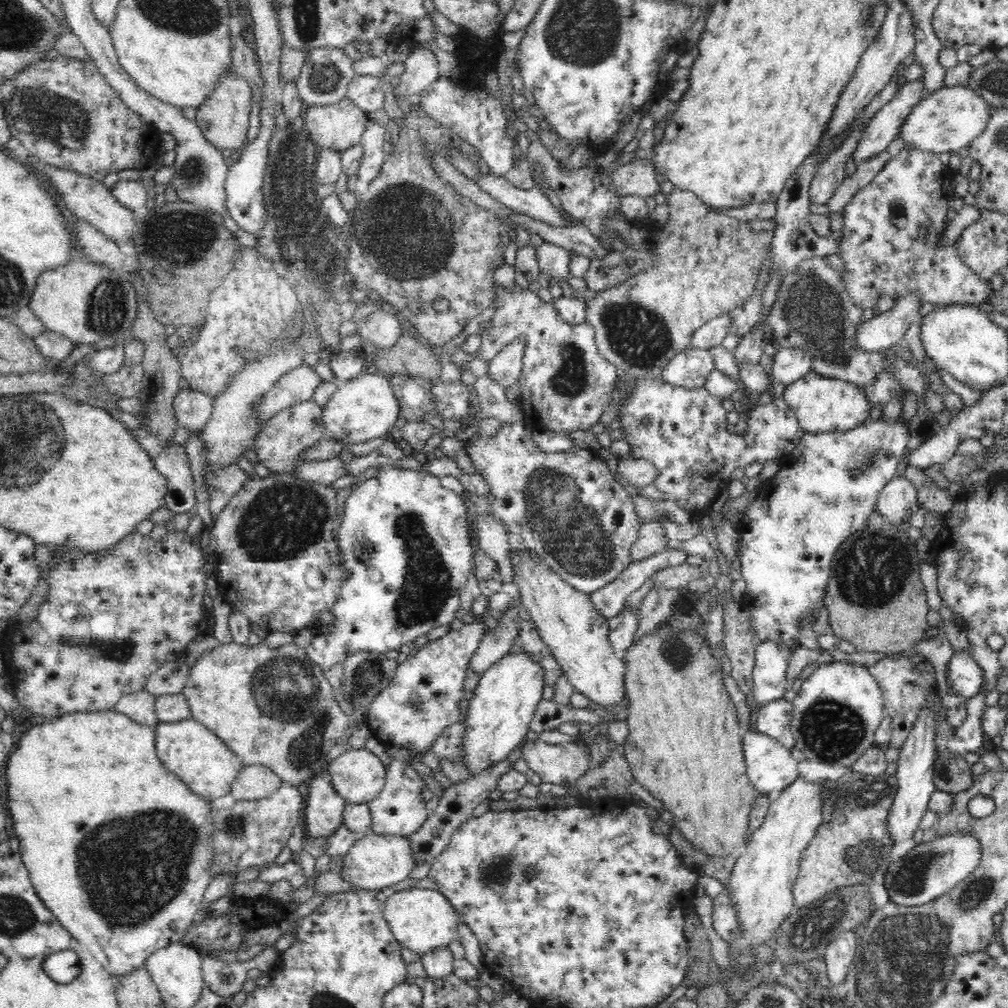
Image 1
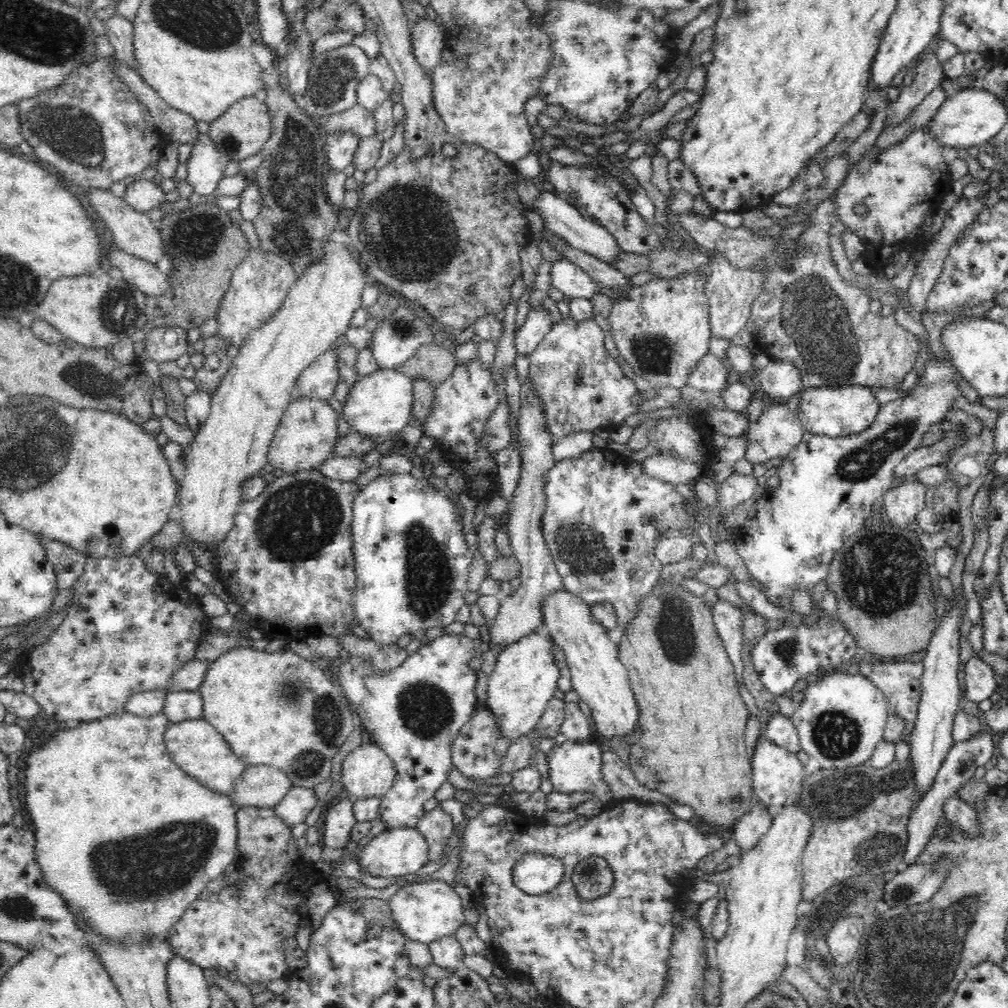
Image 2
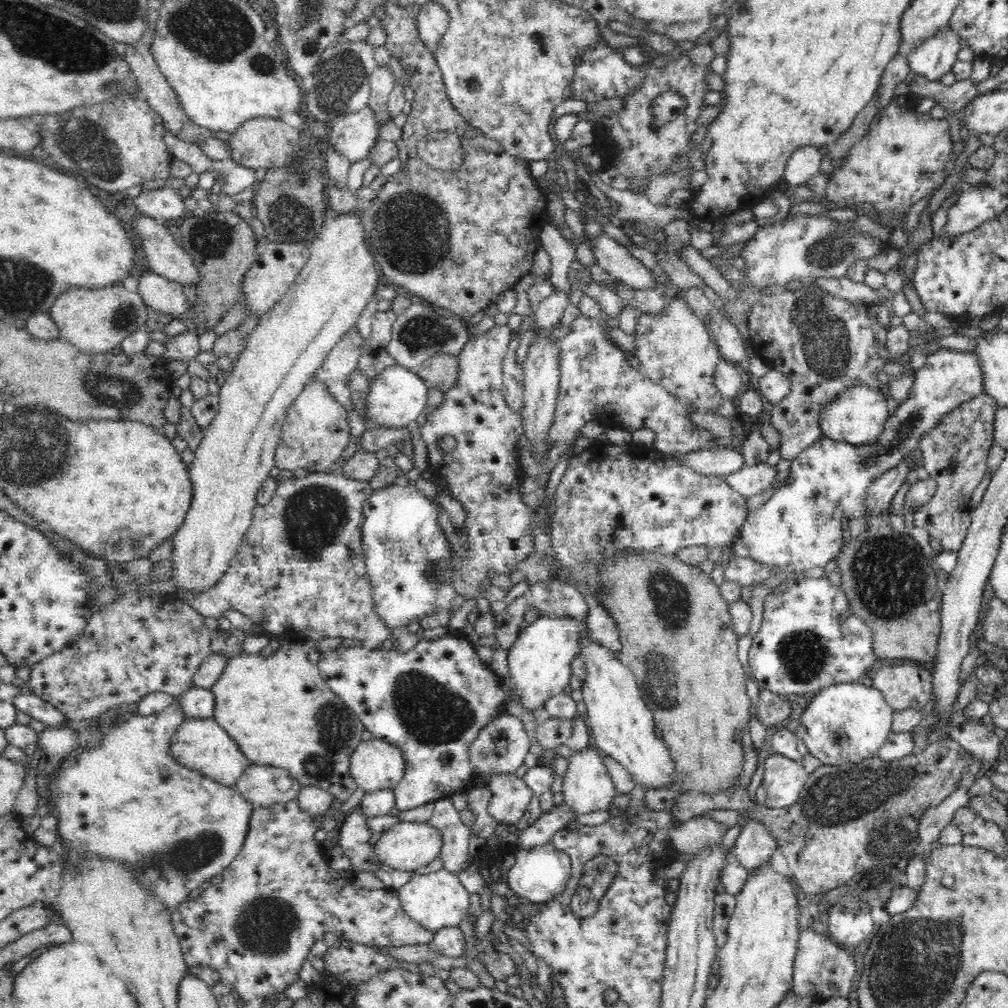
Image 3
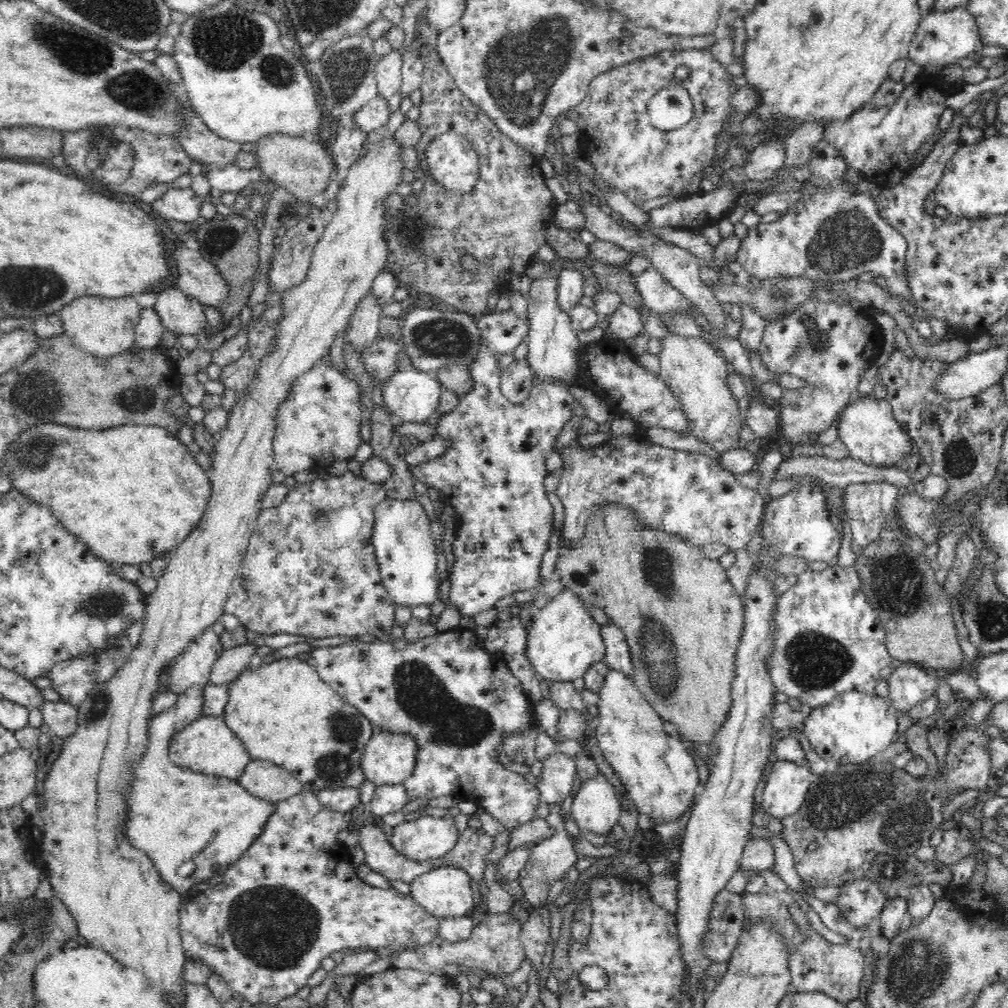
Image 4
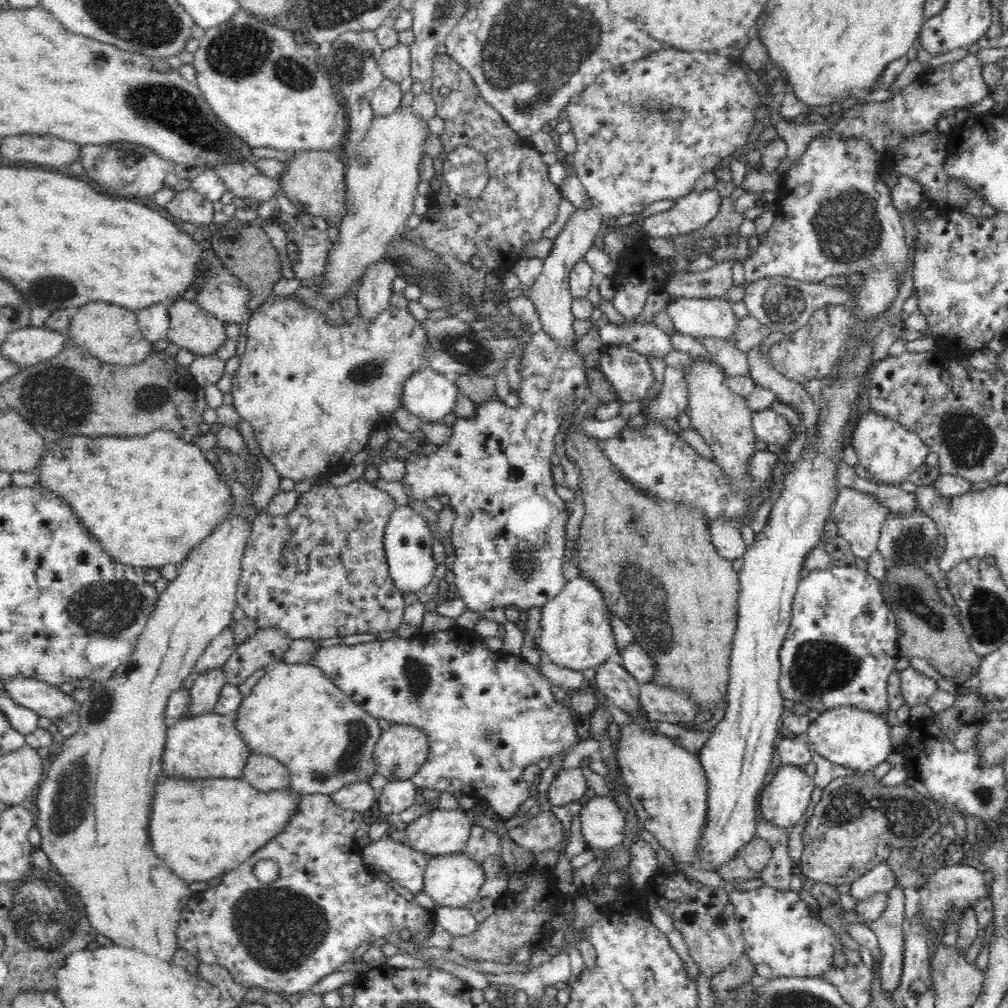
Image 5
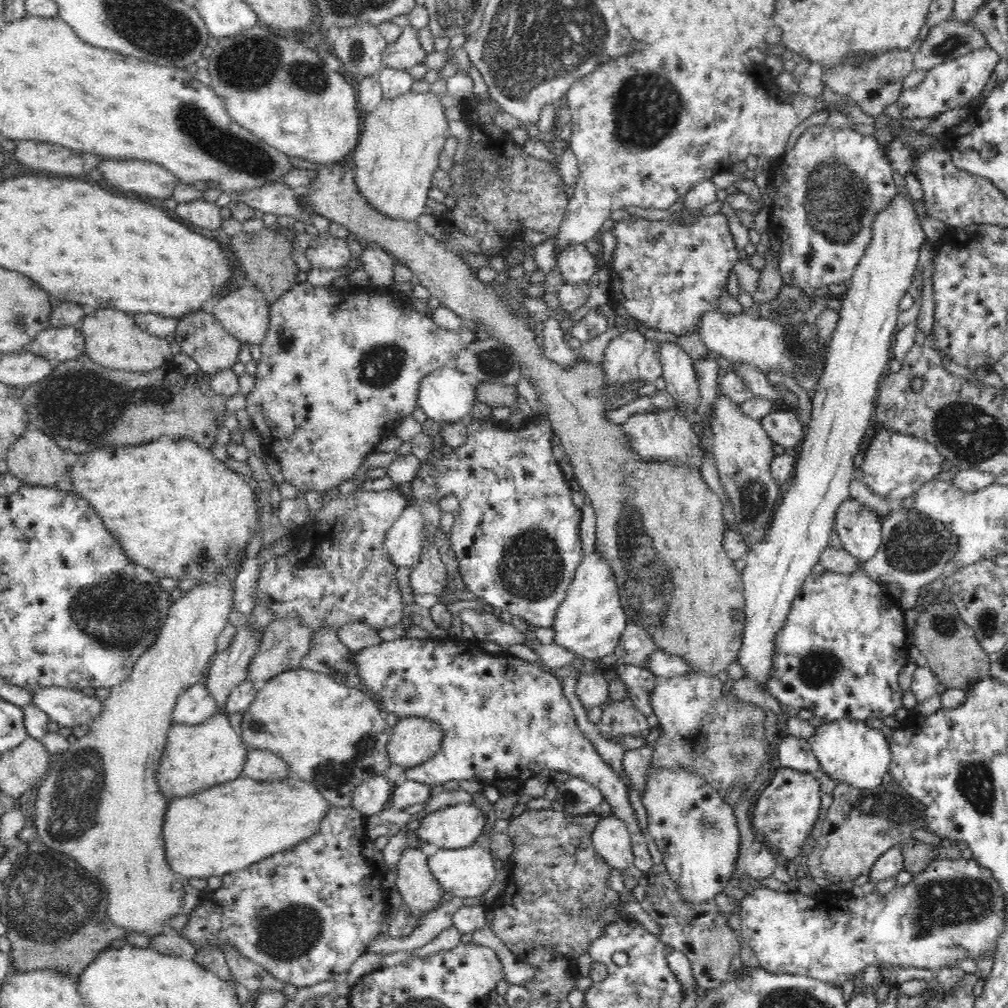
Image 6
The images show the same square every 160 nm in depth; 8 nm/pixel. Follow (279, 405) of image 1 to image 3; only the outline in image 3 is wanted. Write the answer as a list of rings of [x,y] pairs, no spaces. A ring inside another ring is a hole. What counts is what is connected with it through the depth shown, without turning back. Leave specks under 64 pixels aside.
[[[356,326],[350,328],[338,345],[328,354],[322,368],[315,374],[316,377],[328,383],[331,393],[352,412],[354,412],[354,401],[352,401],[347,382],[352,372],[359,368],[366,339]]]

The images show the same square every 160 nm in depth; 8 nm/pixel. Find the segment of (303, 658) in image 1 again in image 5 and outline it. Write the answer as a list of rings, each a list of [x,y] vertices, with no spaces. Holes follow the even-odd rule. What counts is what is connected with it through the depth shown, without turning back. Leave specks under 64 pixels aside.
[[[275,663],[256,682],[236,711],[236,728],[251,752],[278,758],[290,770],[291,790],[300,796],[334,795],[353,782],[370,781],[377,773],[376,744],[382,736],[378,719],[356,704],[318,665]]]

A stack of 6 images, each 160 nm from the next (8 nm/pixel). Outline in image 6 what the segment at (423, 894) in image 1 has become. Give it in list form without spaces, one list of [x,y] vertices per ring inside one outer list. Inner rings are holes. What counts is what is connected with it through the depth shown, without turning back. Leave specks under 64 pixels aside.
[[[477,844],[463,849],[439,849],[428,859],[428,866],[445,892],[452,897],[482,896],[496,880],[496,862],[488,848]]]

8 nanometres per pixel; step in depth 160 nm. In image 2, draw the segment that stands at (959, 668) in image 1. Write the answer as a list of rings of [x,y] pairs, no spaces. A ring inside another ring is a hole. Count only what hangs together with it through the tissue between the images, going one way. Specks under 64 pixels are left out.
[[[971,656],[965,664],[962,679],[967,698],[977,703],[988,699],[998,684],[994,674],[990,664],[978,656]]]

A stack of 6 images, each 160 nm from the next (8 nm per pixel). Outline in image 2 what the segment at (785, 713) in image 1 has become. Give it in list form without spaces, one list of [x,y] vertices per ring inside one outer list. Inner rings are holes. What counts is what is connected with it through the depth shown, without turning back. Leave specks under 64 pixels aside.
[[[781,713],[772,714],[764,727],[768,740],[776,746],[795,755],[802,750],[799,734],[790,717]]]

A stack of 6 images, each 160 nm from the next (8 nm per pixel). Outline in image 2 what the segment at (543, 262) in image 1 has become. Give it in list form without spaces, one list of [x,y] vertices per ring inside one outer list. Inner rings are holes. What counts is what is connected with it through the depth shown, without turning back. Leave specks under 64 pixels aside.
[[[558,260],[551,268],[552,284],[561,291],[566,300],[576,298],[594,298],[602,293],[602,288],[580,266],[567,261]]]

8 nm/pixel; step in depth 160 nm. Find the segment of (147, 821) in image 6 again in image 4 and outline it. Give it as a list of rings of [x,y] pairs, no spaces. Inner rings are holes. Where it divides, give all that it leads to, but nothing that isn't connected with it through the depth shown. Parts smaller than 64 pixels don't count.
[[[394,135],[383,137],[382,140],[374,142],[372,146],[368,146],[366,154],[364,154],[362,158],[358,159],[349,168],[347,177],[336,196],[337,211],[334,213],[334,217],[330,224],[326,226],[322,236],[320,236],[318,244],[316,244],[314,256],[312,256],[312,264],[310,265],[310,270],[308,270],[308,277],[304,282],[284,292],[280,297],[283,317],[280,319],[281,328],[279,338],[277,338],[277,348],[275,349],[274,355],[266,358],[264,362],[260,364],[259,374],[256,376],[256,381],[252,386],[250,386],[250,396],[244,396],[244,398],[241,398],[240,396],[236,397],[236,404],[234,404],[229,413],[229,426],[224,431],[220,432],[218,440],[216,440],[216,446],[214,446],[211,453],[212,466],[206,472],[208,477],[211,478],[212,483],[212,498],[210,498],[210,502],[208,502],[207,513],[204,514],[204,517],[200,520],[200,524],[196,526],[196,529],[192,530],[192,534],[189,534],[188,538],[178,546],[175,552],[171,553],[171,560],[165,569],[165,573],[158,578],[156,589],[147,595],[147,607],[145,618],[143,620],[143,629],[141,630],[137,645],[131,650],[131,653],[128,654],[125,663],[120,666],[120,670],[116,671],[108,680],[95,684],[92,687],[92,690],[90,690],[90,692],[85,696],[85,699],[75,706],[77,708],[77,729],[67,737],[66,740],[64,740],[62,752],[58,758],[56,758],[52,768],[50,768],[48,778],[46,778],[44,784],[44,792],[42,792],[44,808],[40,811],[41,821],[44,822],[44,828],[42,830],[42,841],[37,845],[37,847],[40,850],[40,860],[49,875],[54,896],[60,898],[66,904],[68,911],[72,913],[74,920],[76,920],[80,935],[82,935],[86,940],[98,942],[102,948],[106,948],[106,950],[110,950],[112,954],[116,954],[116,956],[120,958],[120,962],[124,962],[128,968],[142,970],[144,974],[148,974],[148,978],[152,978],[152,980],[164,984],[166,990],[176,990],[176,992],[178,992],[178,990],[180,990],[180,984],[182,984],[182,986],[184,985],[182,971],[184,961],[187,958],[183,951],[181,936],[179,935],[179,924],[180,910],[185,901],[182,900],[182,894],[179,890],[174,889],[168,881],[164,881],[162,875],[160,875],[158,867],[156,867],[154,861],[148,857],[148,853],[145,853],[144,850],[140,850],[140,848],[132,845],[131,839],[127,836],[127,823],[130,821],[130,813],[128,813],[130,812],[130,802],[128,802],[128,800],[136,781],[137,766],[144,762],[144,754],[147,754],[148,746],[150,746],[151,720],[156,715],[152,713],[152,706],[154,706],[156,696],[164,690],[164,672],[166,672],[170,666],[175,666],[176,660],[178,660],[178,658],[180,658],[180,656],[190,648],[192,642],[194,642],[201,634],[204,634],[206,630],[210,629],[210,626],[212,626],[214,622],[220,621],[220,616],[225,613],[224,606],[226,606],[226,601],[228,600],[228,596],[230,596],[232,582],[234,582],[236,574],[240,572],[244,556],[247,554],[246,552],[249,540],[254,528],[256,528],[256,519],[262,510],[261,504],[264,495],[273,483],[272,472],[277,470],[273,457],[273,434],[274,426],[276,426],[276,422],[274,422],[273,419],[276,418],[277,406],[285,399],[292,381],[295,378],[298,378],[304,371],[307,371],[314,363],[318,362],[320,358],[324,358],[328,355],[335,337],[342,334],[342,330],[347,328],[349,320],[352,314],[354,314],[356,306],[358,306],[358,302],[360,302],[366,294],[369,294],[373,281],[378,274],[386,270],[385,267],[387,266],[388,260],[388,236],[386,234],[388,219],[386,200],[398,192],[400,182],[401,184],[404,184],[404,170],[406,170],[406,167],[404,167],[404,160],[402,160],[402,150],[404,150],[403,144],[396,141]]]

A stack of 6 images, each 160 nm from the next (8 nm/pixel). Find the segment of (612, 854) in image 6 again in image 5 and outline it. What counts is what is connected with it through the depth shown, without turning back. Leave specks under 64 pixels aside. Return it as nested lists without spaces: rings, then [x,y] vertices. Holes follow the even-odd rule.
[[[593,796],[584,802],[579,815],[582,835],[591,850],[610,852],[626,840],[626,815],[612,796]]]

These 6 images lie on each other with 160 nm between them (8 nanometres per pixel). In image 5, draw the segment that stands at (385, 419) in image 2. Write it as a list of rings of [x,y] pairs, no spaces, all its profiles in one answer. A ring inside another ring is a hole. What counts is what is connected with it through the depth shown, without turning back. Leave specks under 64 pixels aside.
[[[426,366],[406,380],[404,407],[422,423],[443,422],[454,413],[459,393],[452,376]]]

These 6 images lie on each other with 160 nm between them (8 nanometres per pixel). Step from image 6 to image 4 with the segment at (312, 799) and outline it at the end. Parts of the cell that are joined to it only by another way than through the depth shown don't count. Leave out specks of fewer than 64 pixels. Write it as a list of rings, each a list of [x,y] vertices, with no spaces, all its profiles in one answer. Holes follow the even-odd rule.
[[[206,685],[189,686],[179,694],[178,702],[170,710],[155,715],[150,726],[150,746],[144,754],[144,762],[137,766],[136,781],[131,792],[130,821],[127,823],[127,836],[132,845],[148,853],[148,857],[158,867],[164,881],[168,881],[174,889],[185,893],[196,888],[200,882],[208,882],[214,876],[223,876],[238,859],[264,833],[268,822],[276,812],[277,804],[267,799],[257,798],[246,791],[239,781],[225,777],[194,773],[172,763],[169,758],[169,744],[177,731],[182,730],[188,723],[200,718],[204,712],[204,690]],[[186,862],[194,862],[195,870],[191,875],[178,875],[178,868]]]

